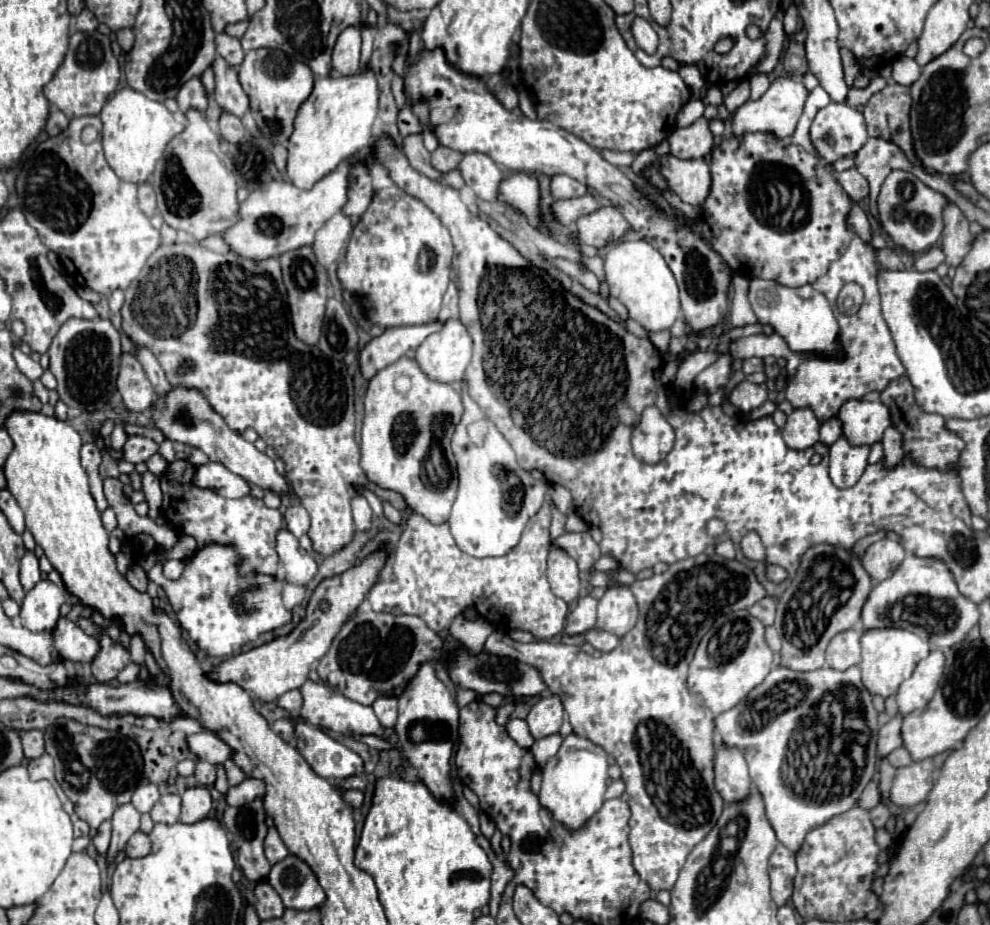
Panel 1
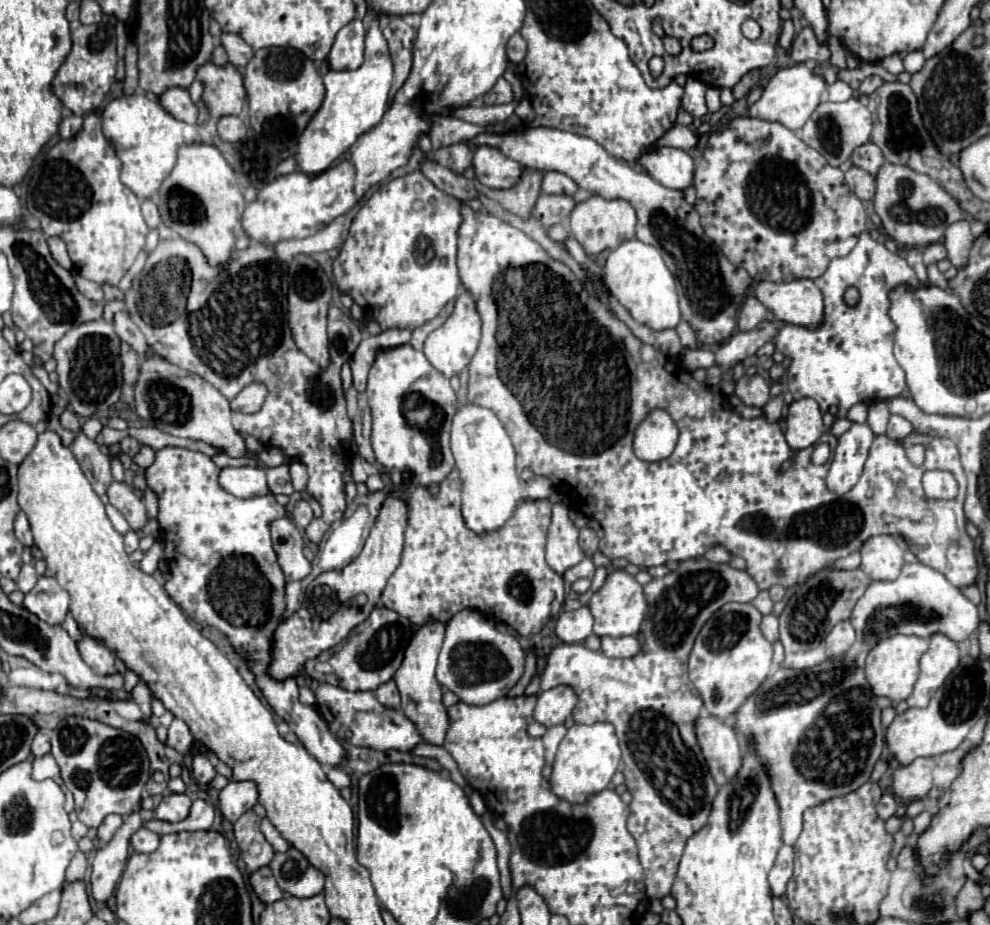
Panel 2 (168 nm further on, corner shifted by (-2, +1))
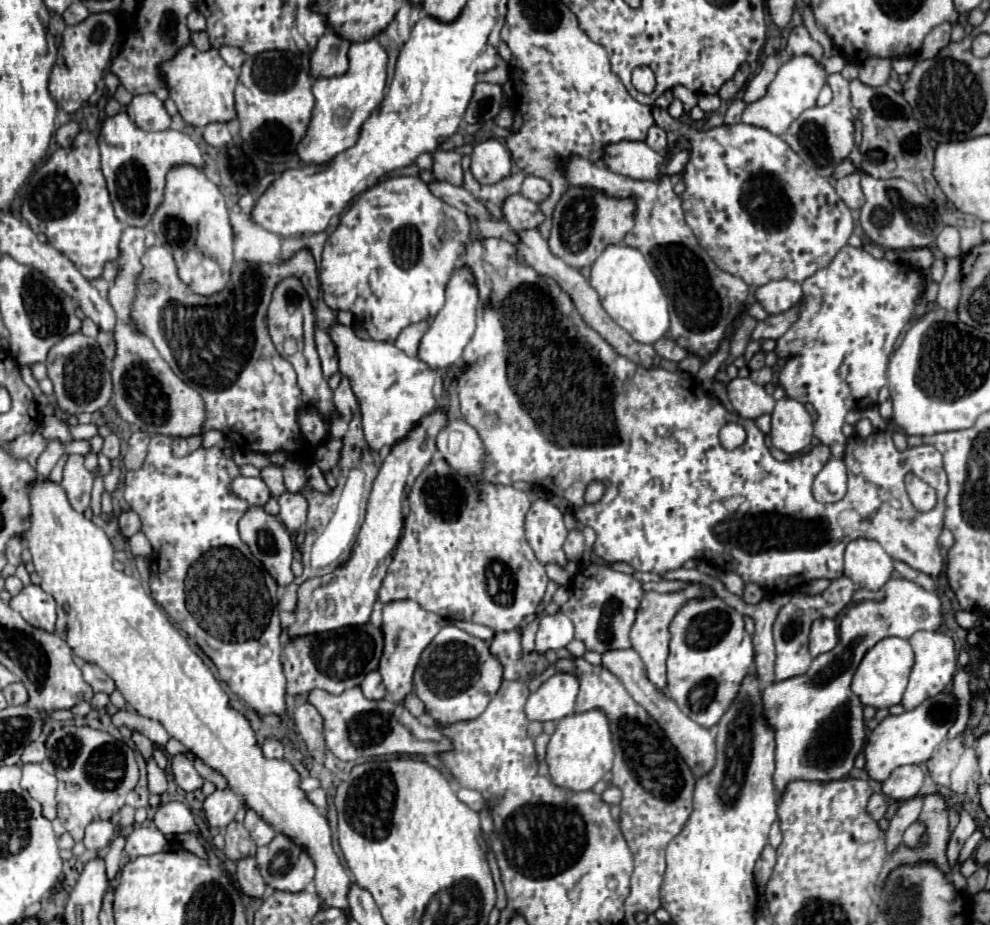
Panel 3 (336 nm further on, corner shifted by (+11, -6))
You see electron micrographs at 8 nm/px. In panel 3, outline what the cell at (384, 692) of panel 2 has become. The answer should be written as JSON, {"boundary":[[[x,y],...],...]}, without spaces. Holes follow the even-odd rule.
{"boundary":[[[372,670],[370,674],[366,674],[366,678],[360,684],[360,688],[362,688],[364,696],[370,698],[370,700],[382,700],[386,696],[386,688],[382,684],[382,678],[380,678],[378,670]]]}

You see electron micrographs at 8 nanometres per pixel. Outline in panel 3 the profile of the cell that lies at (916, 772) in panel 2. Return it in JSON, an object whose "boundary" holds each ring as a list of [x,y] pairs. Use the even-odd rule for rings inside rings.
{"boundary":[[[900,766],[882,782],[882,792],[892,800],[912,800],[924,782],[920,766]]]}

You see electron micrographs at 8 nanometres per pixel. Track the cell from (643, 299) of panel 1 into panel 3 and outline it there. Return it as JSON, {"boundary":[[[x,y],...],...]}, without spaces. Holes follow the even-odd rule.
{"boundary":[[[626,244],[608,246],[592,264],[590,286],[598,292],[602,308],[608,316],[622,326],[636,342],[654,344],[670,328],[669,299],[662,284],[640,250]]]}

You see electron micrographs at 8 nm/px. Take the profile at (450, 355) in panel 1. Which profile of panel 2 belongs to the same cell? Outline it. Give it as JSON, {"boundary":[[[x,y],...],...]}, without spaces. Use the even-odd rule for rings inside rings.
{"boundary":[[[461,283],[461,289],[459,289],[459,295],[455,299],[455,307],[453,307],[453,313],[449,315],[449,319],[439,327],[435,329],[427,339],[425,339],[425,357],[429,359],[429,363],[441,371],[445,377],[453,377],[453,375],[459,375],[471,361],[471,357],[475,355],[477,351],[477,345],[479,345],[479,339],[481,339],[481,321],[479,321],[479,315],[477,315],[477,309],[475,309],[475,303],[471,299],[471,295],[465,291],[463,283]]]}

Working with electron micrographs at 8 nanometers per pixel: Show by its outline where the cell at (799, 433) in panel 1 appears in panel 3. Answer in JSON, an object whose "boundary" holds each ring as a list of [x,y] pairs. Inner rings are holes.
{"boundary":[[[792,398],[778,400],[772,412],[770,436],[772,444],[786,454],[806,450],[812,442],[812,416],[804,404]]]}

